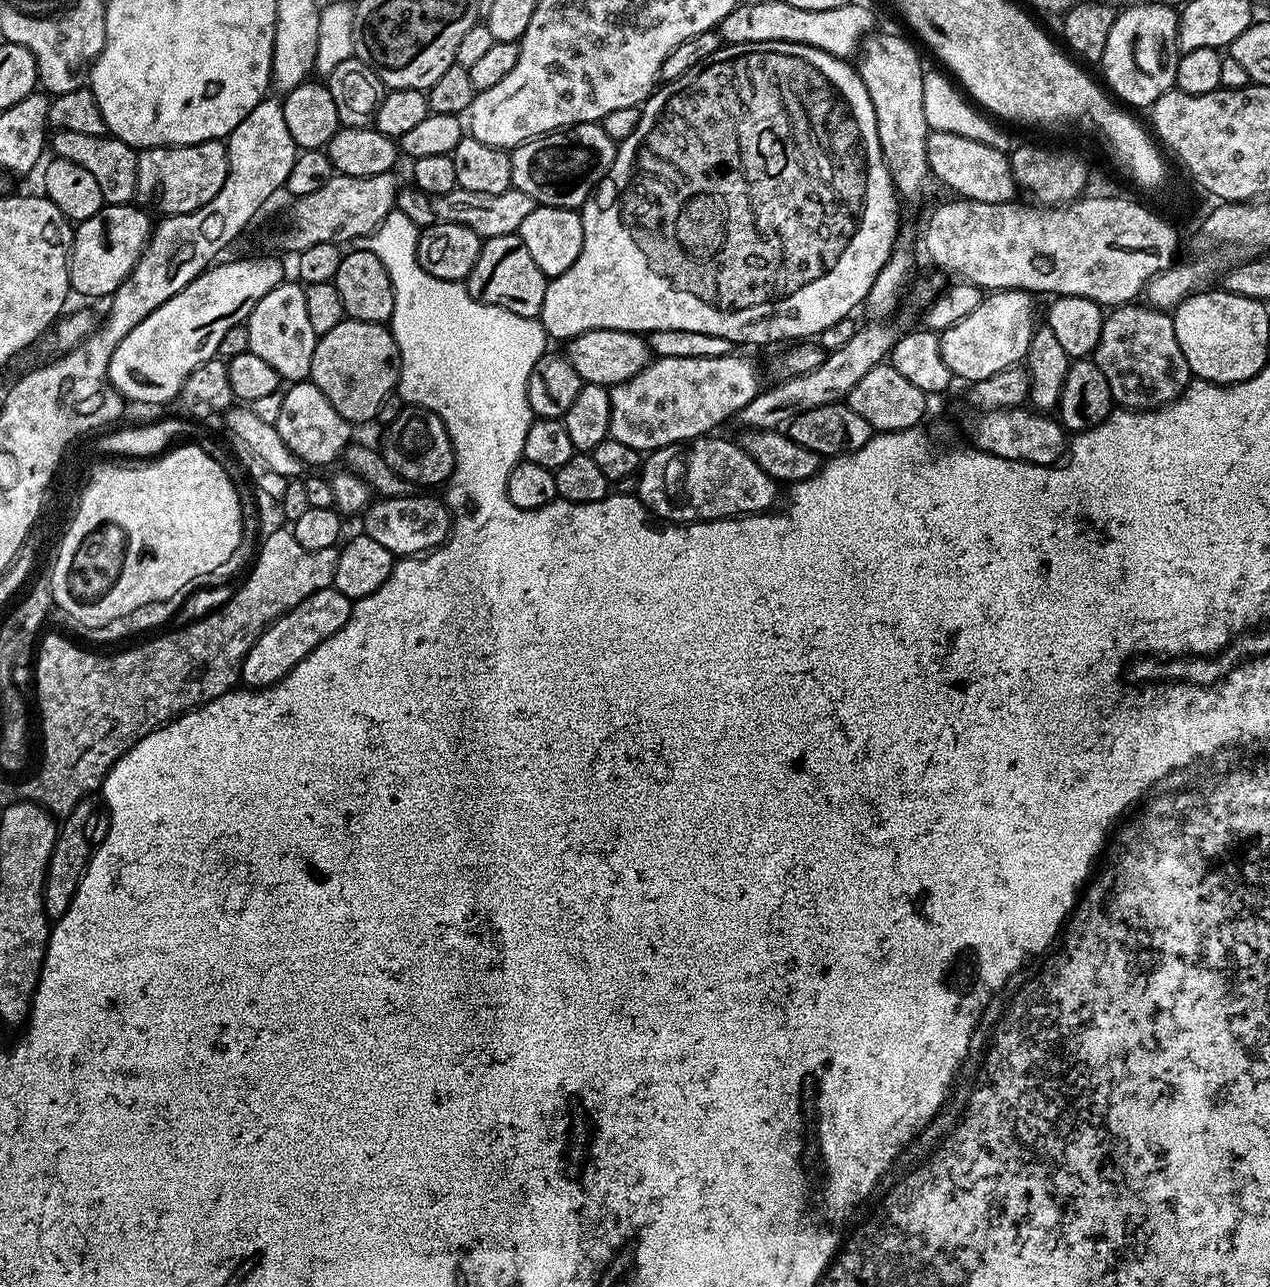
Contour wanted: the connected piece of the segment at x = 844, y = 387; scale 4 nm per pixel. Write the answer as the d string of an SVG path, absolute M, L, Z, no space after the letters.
M884 322L872 323L876 324L868 324L865 328L864 325L857 327L847 344L840 349L829 351L824 361L814 370L804 372L800 376L788 376L782 384L774 388L765 387L757 392L753 400L742 406L738 414L738 420L744 423L743 427L748 430L779 429L800 412L814 410L814 406L841 403L869 370L874 370L874 366L885 363L886 357L892 351L895 330L884 325L887 324Z

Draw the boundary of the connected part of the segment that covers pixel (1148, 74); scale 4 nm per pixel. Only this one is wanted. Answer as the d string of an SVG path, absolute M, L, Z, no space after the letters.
M1142 2L1138 6L1117 11L1114 26L1110 26L1110 38L1106 38L1106 50L1099 63L1104 67L1103 83L1109 89L1112 87L1111 91L1117 97L1120 95L1119 99L1125 105L1133 104L1128 105L1133 109L1147 109L1159 96L1173 91L1178 59L1177 30L1177 9L1172 9L1168 4Z

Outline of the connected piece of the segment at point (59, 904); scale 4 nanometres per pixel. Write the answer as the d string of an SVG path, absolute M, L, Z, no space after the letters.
M92 798L78 801L74 810L59 821L54 850L50 854L50 862L44 879L44 909L49 921L60 920L62 914L70 910L70 902L74 902L74 894L82 882L84 872L92 857L94 841L105 831L105 809L97 801L96 805L94 801L95 799Z

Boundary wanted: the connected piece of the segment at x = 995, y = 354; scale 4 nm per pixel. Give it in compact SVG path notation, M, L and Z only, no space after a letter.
M993 291L962 322L954 322L954 326L939 333L942 358L950 366L953 377L975 382L1017 367L1027 357L1032 341L1032 300L1026 292Z

